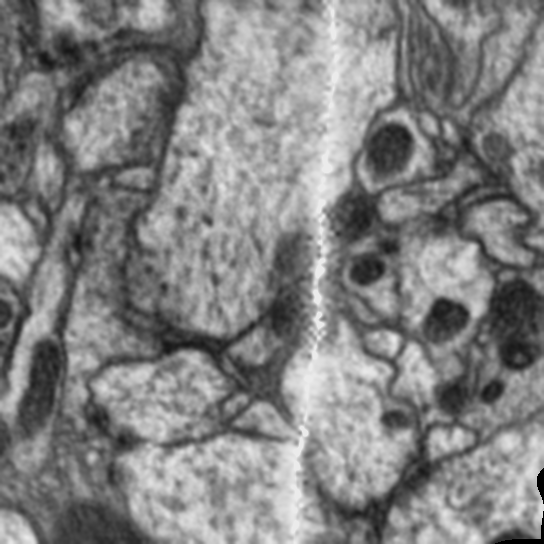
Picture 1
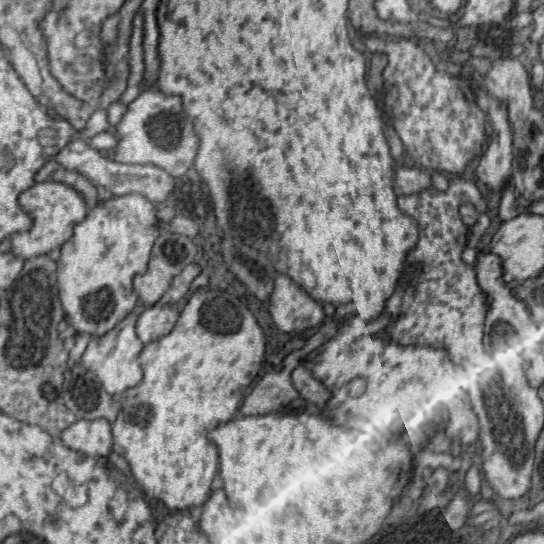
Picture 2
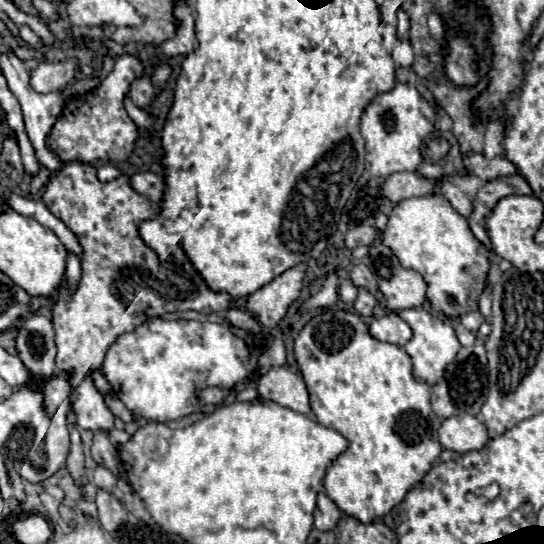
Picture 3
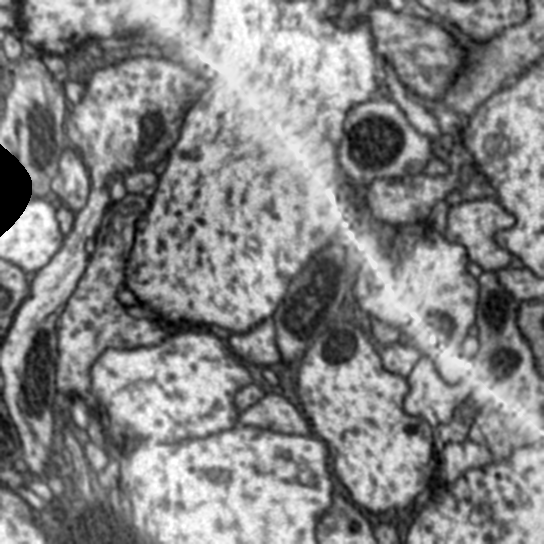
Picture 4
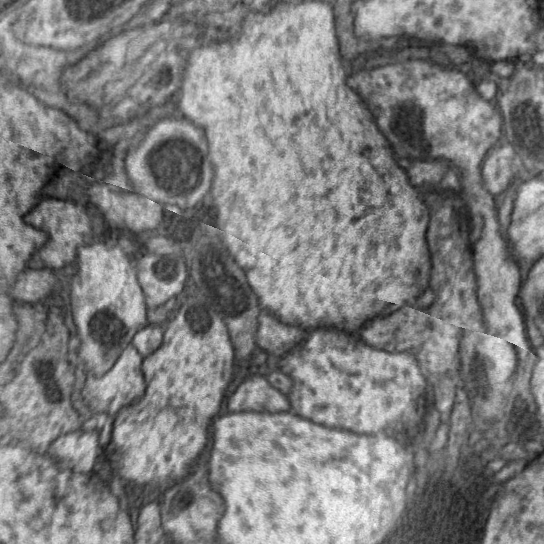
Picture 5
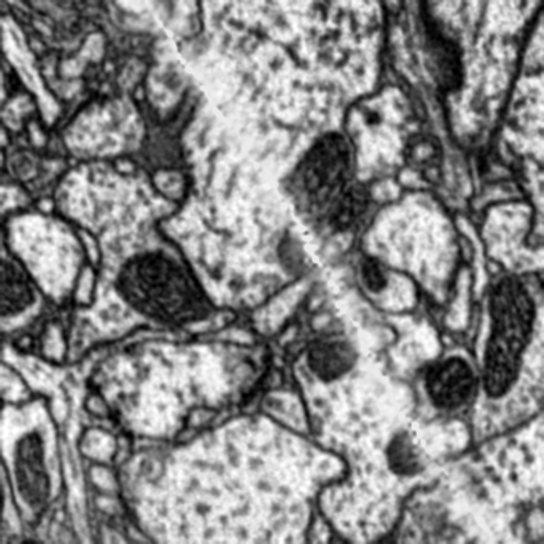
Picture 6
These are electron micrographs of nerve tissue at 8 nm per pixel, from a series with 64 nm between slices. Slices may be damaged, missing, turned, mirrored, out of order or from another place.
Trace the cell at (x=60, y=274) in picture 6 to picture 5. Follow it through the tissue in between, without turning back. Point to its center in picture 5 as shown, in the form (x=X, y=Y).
(x=543, y=215)

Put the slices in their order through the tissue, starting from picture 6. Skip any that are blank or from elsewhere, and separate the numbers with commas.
6, 3, 2, 1, 4, 5

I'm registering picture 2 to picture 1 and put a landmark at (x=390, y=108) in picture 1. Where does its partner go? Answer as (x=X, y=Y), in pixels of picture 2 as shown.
(x=167, y=96)

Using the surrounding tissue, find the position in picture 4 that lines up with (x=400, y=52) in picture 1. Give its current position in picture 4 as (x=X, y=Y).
(x=378, y=42)

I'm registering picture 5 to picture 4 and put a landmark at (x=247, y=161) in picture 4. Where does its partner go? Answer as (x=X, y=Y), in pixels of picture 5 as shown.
(x=311, y=165)

